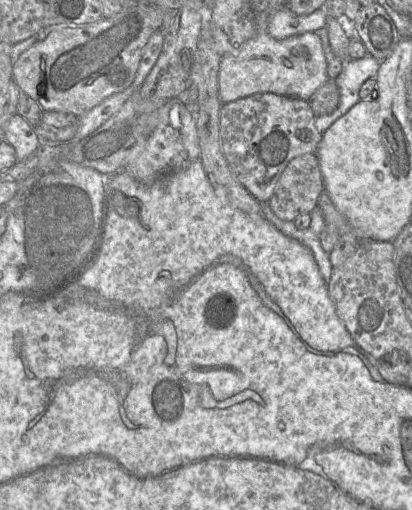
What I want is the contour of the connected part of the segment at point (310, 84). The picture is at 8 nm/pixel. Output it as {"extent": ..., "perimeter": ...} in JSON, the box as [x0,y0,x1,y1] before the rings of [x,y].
{"extent":[218,31,328,105],"perimeter":[[[257,31],[236,52],[222,56],[218,95],[222,105],[258,93],[274,93],[309,101],[328,78],[322,43],[315,32],[276,40],[267,31]]]}

